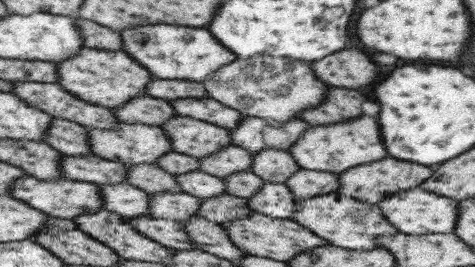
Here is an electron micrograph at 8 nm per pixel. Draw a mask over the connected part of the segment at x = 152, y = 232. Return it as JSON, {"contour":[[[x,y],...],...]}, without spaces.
{"contour":[[[138,215],[131,219],[124,219],[129,222],[141,235],[160,243],[168,248],[175,249],[194,249],[195,245],[191,243],[188,233],[182,228],[182,225],[172,219],[153,219],[146,215]]]}

